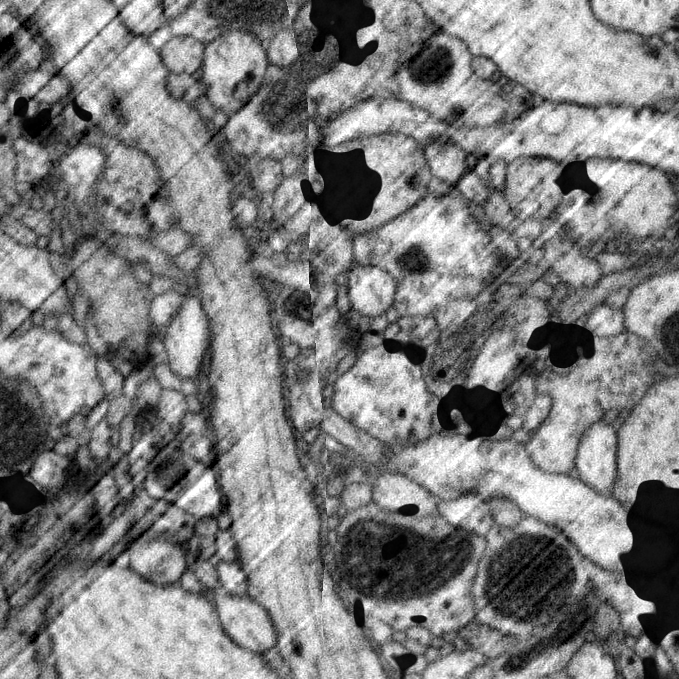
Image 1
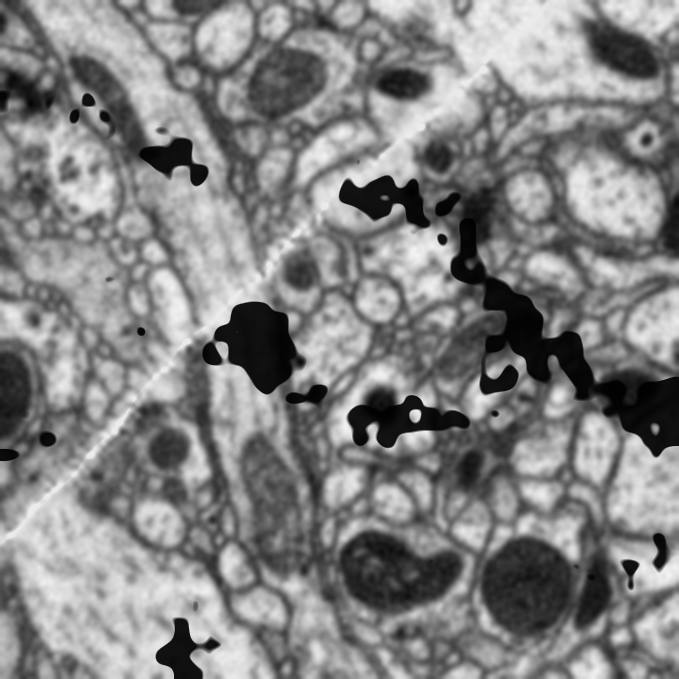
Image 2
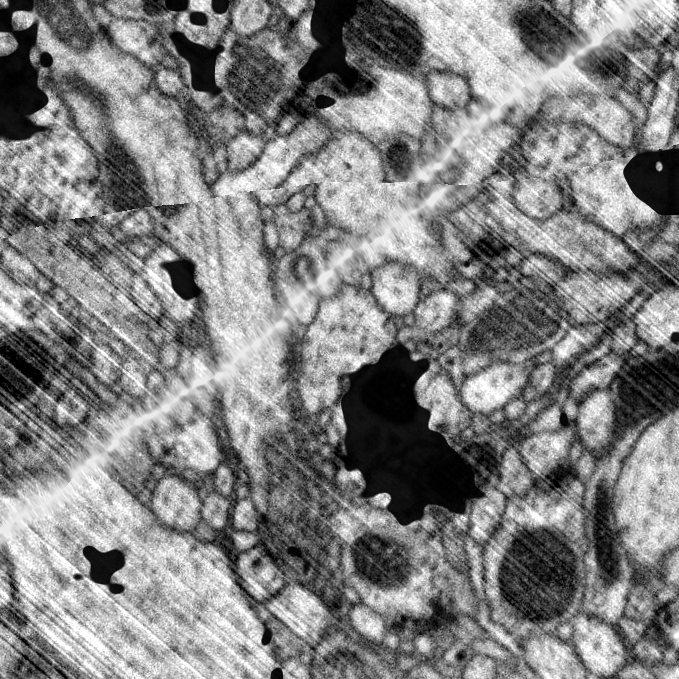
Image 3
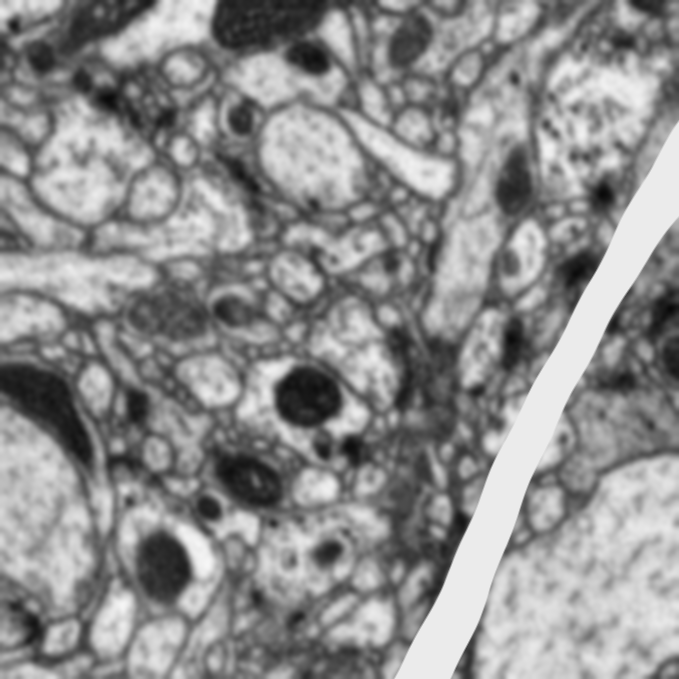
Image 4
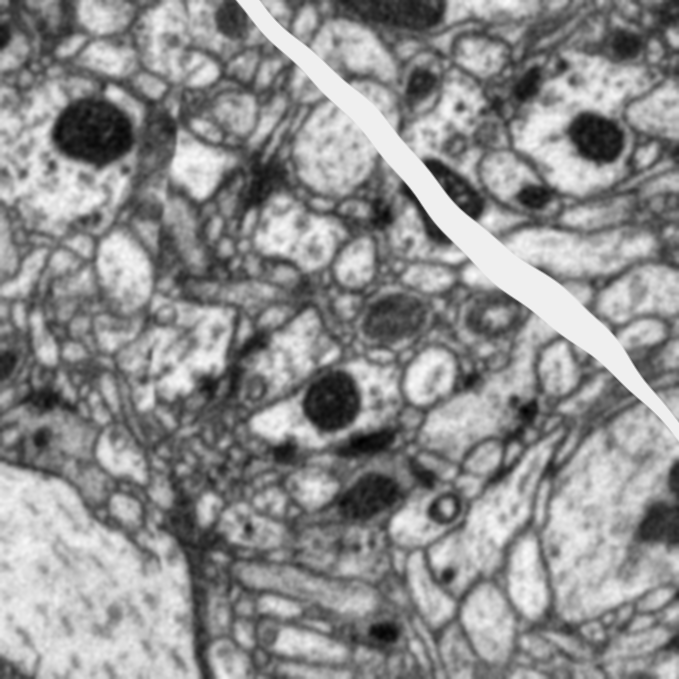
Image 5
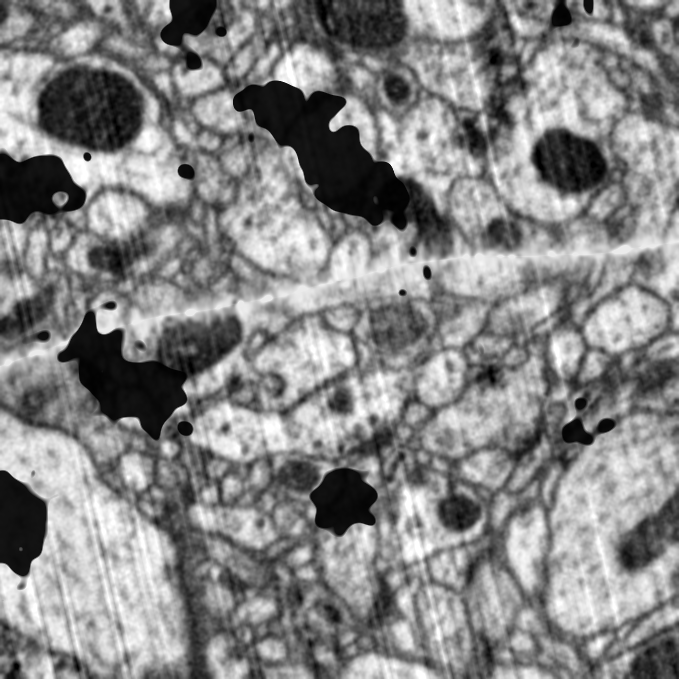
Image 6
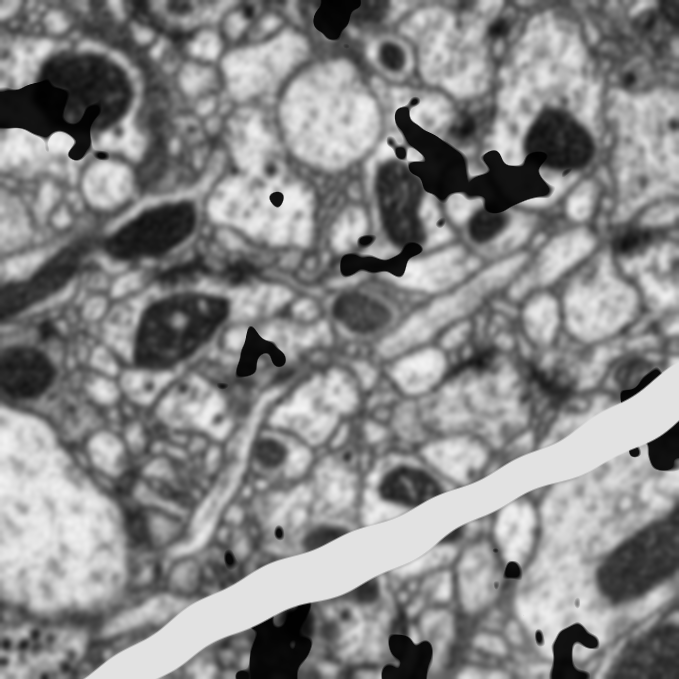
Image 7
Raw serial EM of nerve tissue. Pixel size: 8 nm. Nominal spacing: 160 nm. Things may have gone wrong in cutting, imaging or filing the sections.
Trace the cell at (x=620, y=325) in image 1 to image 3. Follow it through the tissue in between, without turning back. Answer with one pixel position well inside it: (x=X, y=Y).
(x=578, y=340)

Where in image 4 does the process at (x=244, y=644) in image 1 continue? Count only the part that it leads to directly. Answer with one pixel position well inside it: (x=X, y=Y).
(x=374, y=624)

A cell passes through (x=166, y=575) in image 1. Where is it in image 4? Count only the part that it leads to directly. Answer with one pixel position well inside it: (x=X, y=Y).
(x=547, y=508)

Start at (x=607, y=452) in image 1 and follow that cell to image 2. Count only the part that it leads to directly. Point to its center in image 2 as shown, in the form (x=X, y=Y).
(x=598, y=440)

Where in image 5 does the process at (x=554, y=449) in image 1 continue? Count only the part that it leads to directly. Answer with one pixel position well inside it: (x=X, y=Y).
(x=485, y=459)

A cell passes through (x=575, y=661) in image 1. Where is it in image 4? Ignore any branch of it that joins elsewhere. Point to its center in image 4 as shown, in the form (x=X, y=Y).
(x=108, y=634)

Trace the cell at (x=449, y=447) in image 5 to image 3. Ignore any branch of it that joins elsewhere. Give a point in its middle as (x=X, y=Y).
(x=515, y=479)

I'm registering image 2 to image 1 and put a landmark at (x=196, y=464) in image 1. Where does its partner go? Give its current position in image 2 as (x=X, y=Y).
(x=199, y=440)

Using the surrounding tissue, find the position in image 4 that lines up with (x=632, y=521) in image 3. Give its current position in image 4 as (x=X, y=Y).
(x=59, y=523)

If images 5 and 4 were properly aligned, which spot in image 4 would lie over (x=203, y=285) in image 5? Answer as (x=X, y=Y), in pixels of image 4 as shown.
(x=460, y=289)

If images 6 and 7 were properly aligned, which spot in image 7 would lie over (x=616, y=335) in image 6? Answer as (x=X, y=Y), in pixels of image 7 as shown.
(x=598, y=322)

